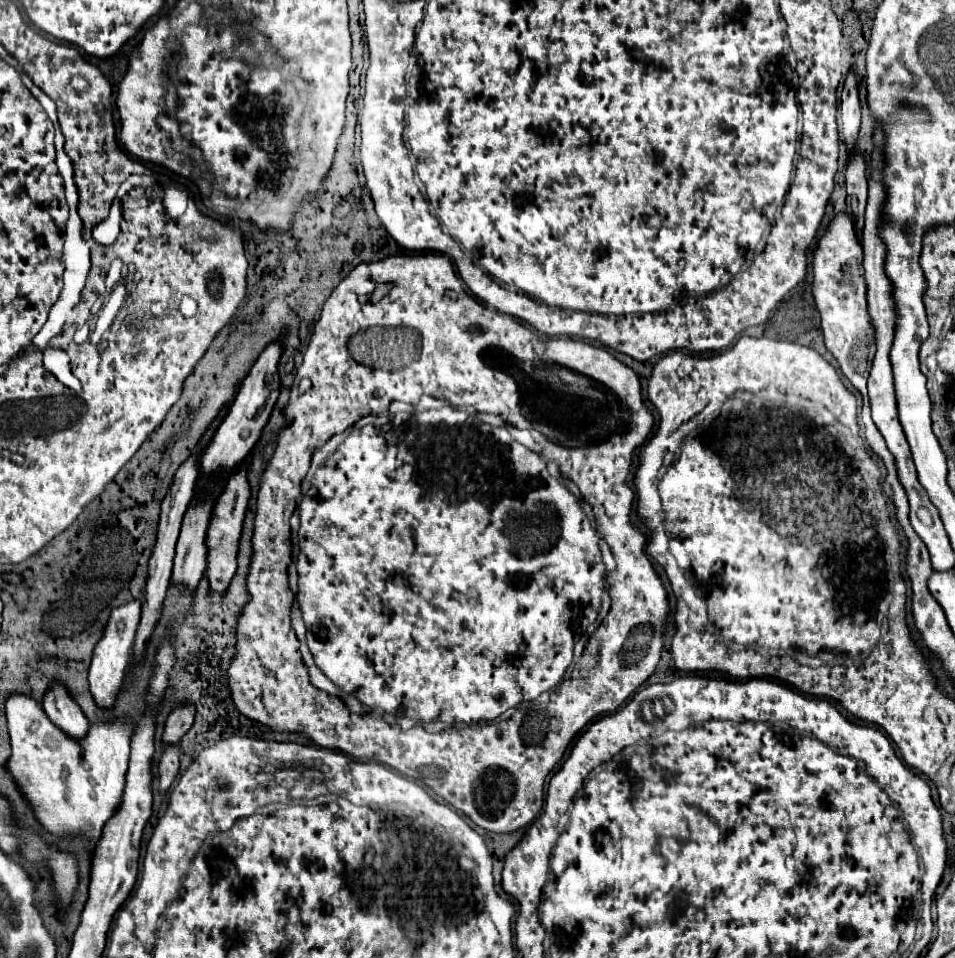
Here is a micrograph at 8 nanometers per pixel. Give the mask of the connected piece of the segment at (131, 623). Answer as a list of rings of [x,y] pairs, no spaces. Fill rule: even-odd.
[[[128,601],[120,607],[116,607],[104,627],[104,633],[100,637],[100,641],[96,643],[94,647],[94,655],[92,655],[92,665],[90,665],[90,691],[96,699],[96,703],[100,707],[112,707],[114,705],[114,699],[116,699],[116,693],[120,689],[120,683],[122,683],[122,677],[124,677],[124,669],[128,665],[128,657],[130,657],[130,649],[132,649],[132,643],[134,643],[134,635],[136,635],[136,629],[138,629],[138,623],[140,623],[140,601]],[[124,619],[126,621],[126,627],[124,627],[124,633],[118,633],[116,631],[116,621]]]

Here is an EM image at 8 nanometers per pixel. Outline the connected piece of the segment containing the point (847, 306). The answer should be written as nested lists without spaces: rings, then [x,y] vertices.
[[[838,213],[830,221],[826,233],[820,237],[818,247],[814,249],[812,295],[820,311],[826,349],[834,355],[834,359],[838,361],[842,373],[850,379],[850,383],[864,395],[868,371],[872,367],[872,359],[876,351],[876,341],[874,341],[876,329],[872,327],[870,321],[868,301],[862,303],[862,291],[854,295],[854,279],[858,279],[858,275],[864,275],[862,257],[864,257],[864,249],[862,243],[858,243],[856,223],[848,213]]]

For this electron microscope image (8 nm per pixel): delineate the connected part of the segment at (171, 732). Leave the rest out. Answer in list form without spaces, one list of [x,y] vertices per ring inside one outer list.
[[[180,705],[178,709],[174,709],[166,721],[162,741],[164,743],[178,743],[184,737],[184,733],[192,727],[194,715],[196,715],[196,709],[192,705]]]

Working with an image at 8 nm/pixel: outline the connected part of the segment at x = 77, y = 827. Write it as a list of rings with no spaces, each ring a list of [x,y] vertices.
[[[14,693],[6,699],[6,719],[8,719],[10,741],[12,741],[12,757],[8,765],[22,793],[32,803],[38,821],[54,835],[86,833],[92,837],[92,847],[94,847],[94,843],[102,835],[102,827],[106,819],[110,819],[110,815],[118,809],[116,803],[120,801],[120,795],[122,795],[124,773],[126,773],[128,755],[130,755],[132,723],[124,717],[118,721],[90,723],[84,739],[70,739],[60,727],[56,727],[50,721],[42,705],[28,693]]]

